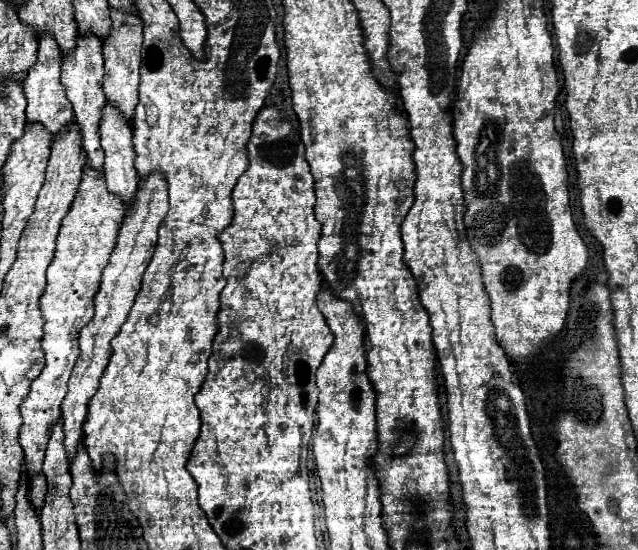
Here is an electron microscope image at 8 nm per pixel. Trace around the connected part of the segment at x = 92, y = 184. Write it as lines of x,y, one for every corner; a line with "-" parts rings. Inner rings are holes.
84,166
76,198
70,204
70,210
64,216
62,226
60,226
54,260
52,260
52,264
48,266
48,272
46,272
48,274
48,286
46,286
46,292
44,292
44,296
40,300
40,310
42,310
42,318
44,318
42,350
46,354
46,366
44,366
42,374
32,382
30,394
26,396
26,400
20,406
22,418
24,418
24,424
20,428
20,446
24,448
24,454
26,454
26,466
28,466
28,474
30,474
30,500
34,504
36,512
42,510
44,492
46,492
46,480
44,480
44,474
42,474
44,450
46,450
52,426
56,424
56,420
60,416
60,404
62,404
62,400
64,400
64,396
68,392
70,372
72,372
72,368
74,368
74,364
78,360
78,334
94,316
94,296
96,296
98,286
100,286
102,270
108,264
108,256
112,254
112,248
116,244
116,236
118,236
120,224
124,220
124,212
126,212
126,208
124,208
120,196
108,192
106,180
104,180
104,172
96,172
94,168

